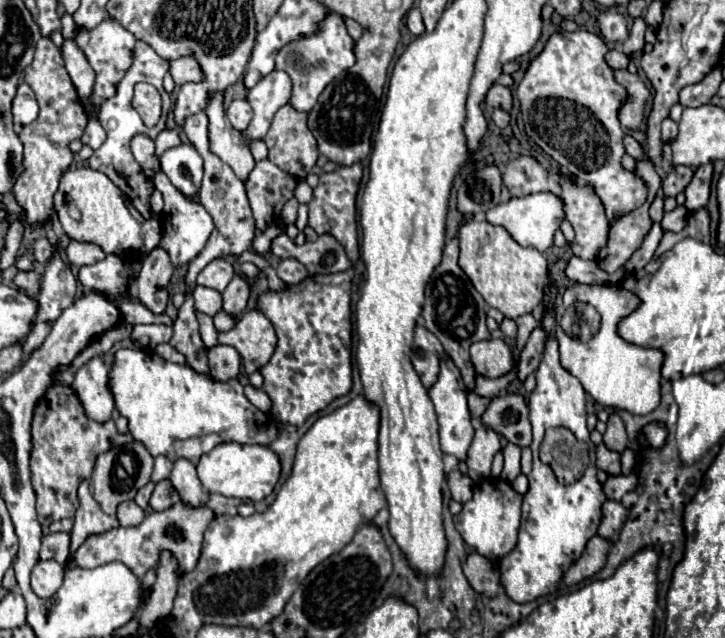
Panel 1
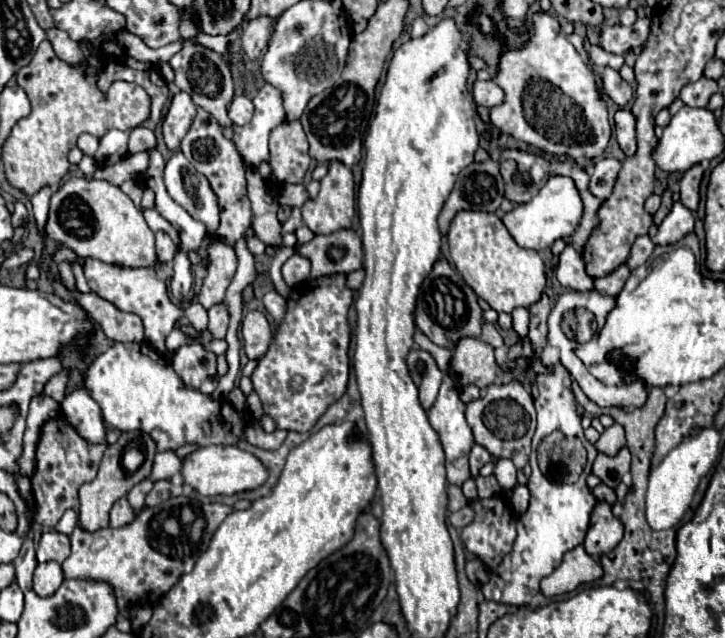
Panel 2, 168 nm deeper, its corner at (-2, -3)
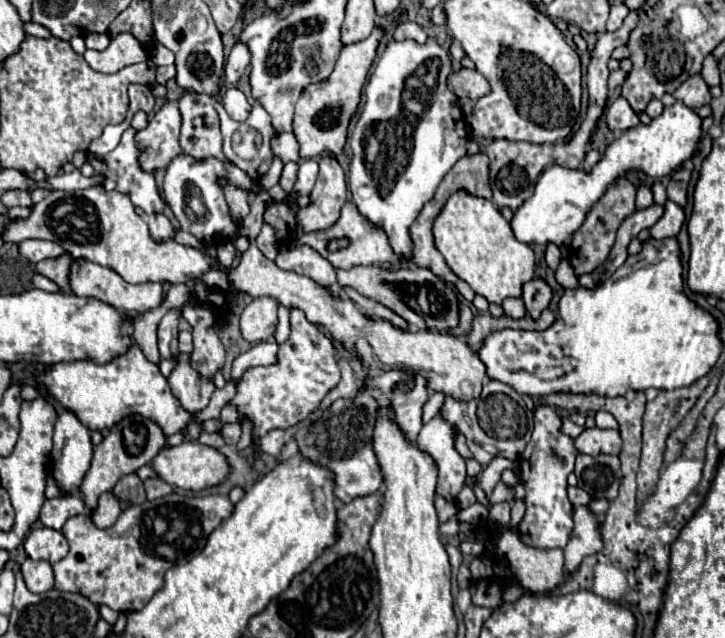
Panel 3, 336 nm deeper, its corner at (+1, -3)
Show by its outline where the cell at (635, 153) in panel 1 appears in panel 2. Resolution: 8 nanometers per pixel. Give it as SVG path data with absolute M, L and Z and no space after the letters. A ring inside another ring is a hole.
M618 109L614 113L614 125L616 125L616 139L622 147L622 151L632 157L636 153L636 131L634 131L634 115L628 109Z

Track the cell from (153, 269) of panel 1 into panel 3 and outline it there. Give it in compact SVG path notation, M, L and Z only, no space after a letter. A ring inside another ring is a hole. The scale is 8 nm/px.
M145 215L145 221L149 225L149 233L157 243L173 239L173 227L165 215Z

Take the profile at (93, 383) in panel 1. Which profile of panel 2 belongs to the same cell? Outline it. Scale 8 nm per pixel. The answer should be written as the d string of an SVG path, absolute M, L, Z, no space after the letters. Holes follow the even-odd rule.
M78 387L62 401L64 419L86 439L88 443L104 443L104 423L98 403L88 395L84 387Z

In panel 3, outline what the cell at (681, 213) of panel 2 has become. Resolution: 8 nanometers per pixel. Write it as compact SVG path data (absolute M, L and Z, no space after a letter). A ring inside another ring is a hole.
M667 201L665 203L665 213L663 217L655 223L655 227L651 227L651 235L653 239L667 239L667 237L677 237L681 227L685 223L685 213L683 209L673 203L673 201Z

